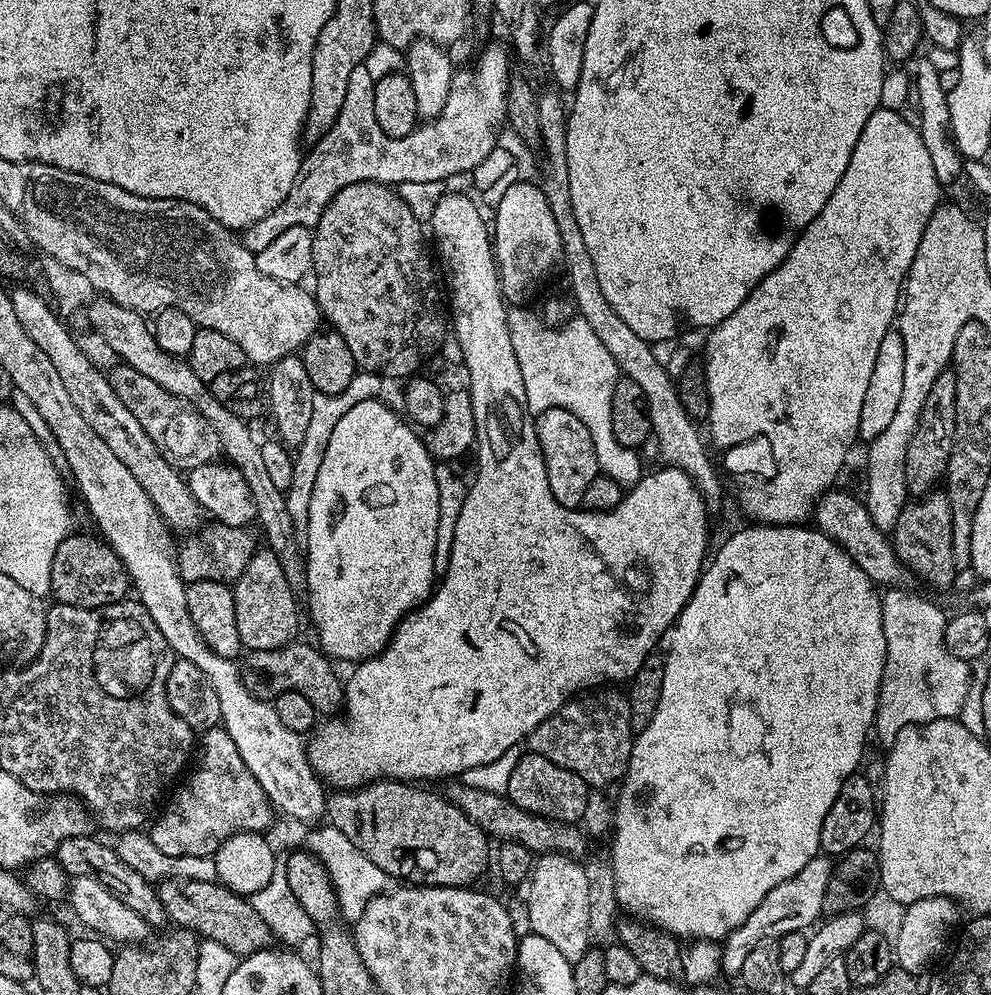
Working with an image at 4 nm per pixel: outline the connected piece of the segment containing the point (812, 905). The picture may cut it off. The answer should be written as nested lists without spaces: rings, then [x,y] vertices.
[[[817,854],[813,860],[806,862],[806,866],[802,866],[802,870],[798,870],[798,874],[794,874],[794,878],[786,878],[786,882],[774,886],[774,890],[770,890],[770,894],[766,894],[766,898],[762,898],[762,902],[754,906],[754,914],[750,914],[746,922],[742,922],[742,926],[734,929],[723,941],[723,971],[739,974],[742,970],[742,962],[746,962],[746,954],[750,954],[750,950],[754,950],[758,942],[767,940],[778,942],[791,932],[804,932],[811,929],[824,912],[824,899],[833,871],[833,861],[827,855]]]

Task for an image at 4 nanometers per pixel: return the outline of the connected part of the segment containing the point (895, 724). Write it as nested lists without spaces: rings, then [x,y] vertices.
[[[888,590],[881,595],[882,626],[886,634],[886,658],[884,659],[884,680],[880,684],[880,704],[876,707],[874,736],[890,746],[894,738],[904,728],[913,724],[929,724],[935,720],[950,720],[959,717],[962,702],[966,702],[968,688],[974,682],[969,661],[954,658],[944,645],[944,631],[948,616],[938,605],[924,596],[912,592]]]

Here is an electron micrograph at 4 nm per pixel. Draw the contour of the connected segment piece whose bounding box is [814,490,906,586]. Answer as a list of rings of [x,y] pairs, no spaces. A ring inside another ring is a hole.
[[[829,490],[816,501],[814,509],[815,527],[825,532],[837,544],[850,554],[853,565],[860,568],[872,580],[873,585],[888,584],[884,586],[896,586],[906,569],[896,557],[895,547],[889,537],[878,526],[874,526],[874,518],[866,510],[863,499],[859,495],[851,496],[848,492],[836,492]]]

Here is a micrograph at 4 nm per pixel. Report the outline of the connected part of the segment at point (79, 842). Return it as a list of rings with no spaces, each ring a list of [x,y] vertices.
[[[91,835],[70,838],[58,846],[54,854],[55,860],[65,868],[70,877],[89,874],[95,876],[98,882],[102,882],[102,886],[106,886],[106,890],[110,890],[119,900],[126,902],[130,910],[142,914],[142,918],[146,918],[150,926],[165,923],[166,915],[157,885],[142,874],[138,874],[138,870],[130,870],[130,866],[126,866],[126,862],[120,860],[115,847],[108,845],[107,848],[102,841],[92,839]]]

